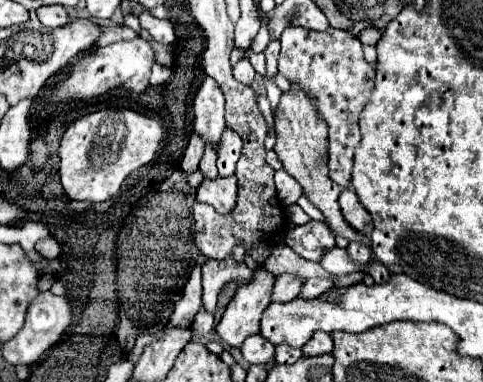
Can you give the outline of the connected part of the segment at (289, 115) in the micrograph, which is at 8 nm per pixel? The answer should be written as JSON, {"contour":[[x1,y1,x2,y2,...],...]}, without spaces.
{"contour":[[291,82,291,90,281,94,281,100,273,112,273,122,275,122,273,130,277,136,277,142,273,146,275,154,283,162,283,168,303,186,305,196,325,214,329,228,347,240,361,240,363,244,369,246,367,236,357,236,353,228,349,228,345,220,341,220,341,208,337,208,337,196,341,194,343,188,337,188,337,184,333,184,333,180,327,176,327,160,325,160,327,148,329,148,327,124,317,114,317,108,311,102,311,96]]}

